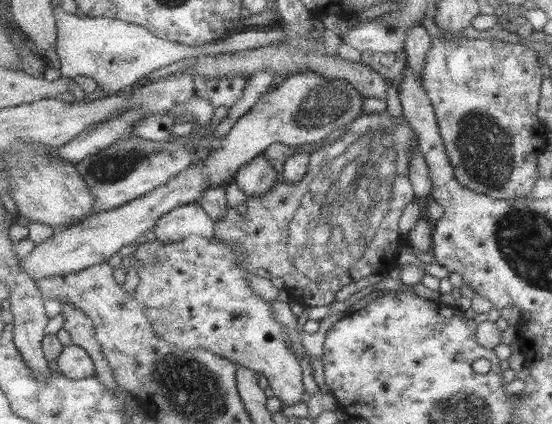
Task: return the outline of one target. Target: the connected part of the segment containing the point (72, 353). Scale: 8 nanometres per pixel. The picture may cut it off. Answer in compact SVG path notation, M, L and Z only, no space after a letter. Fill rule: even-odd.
M75 343L65 347L57 360L59 372L73 380L96 376L96 364L89 353Z

